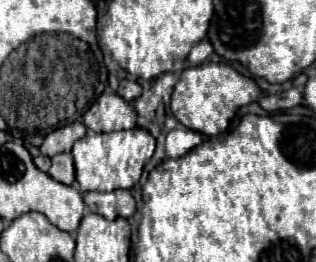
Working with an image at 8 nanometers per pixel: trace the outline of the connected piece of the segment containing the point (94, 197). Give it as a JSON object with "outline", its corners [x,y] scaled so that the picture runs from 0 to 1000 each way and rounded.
{"outline":[[[269,733],[263,763],[275,794],[301,817],[320,817],[345,840],[370,832],[370,779],[364,779],[364,733]]]}

